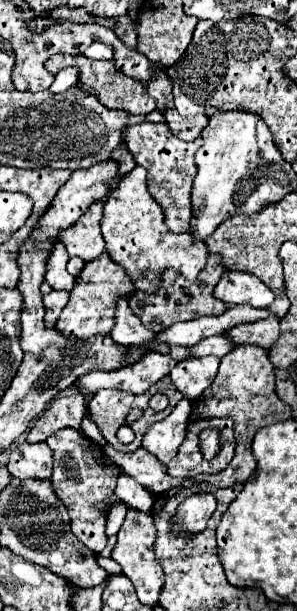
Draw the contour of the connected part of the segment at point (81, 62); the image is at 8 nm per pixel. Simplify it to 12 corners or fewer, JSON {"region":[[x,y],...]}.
{"region":[[54,55],[46,67],[80,69],[78,81],[108,109],[146,115],[156,101],[112,61]]}

